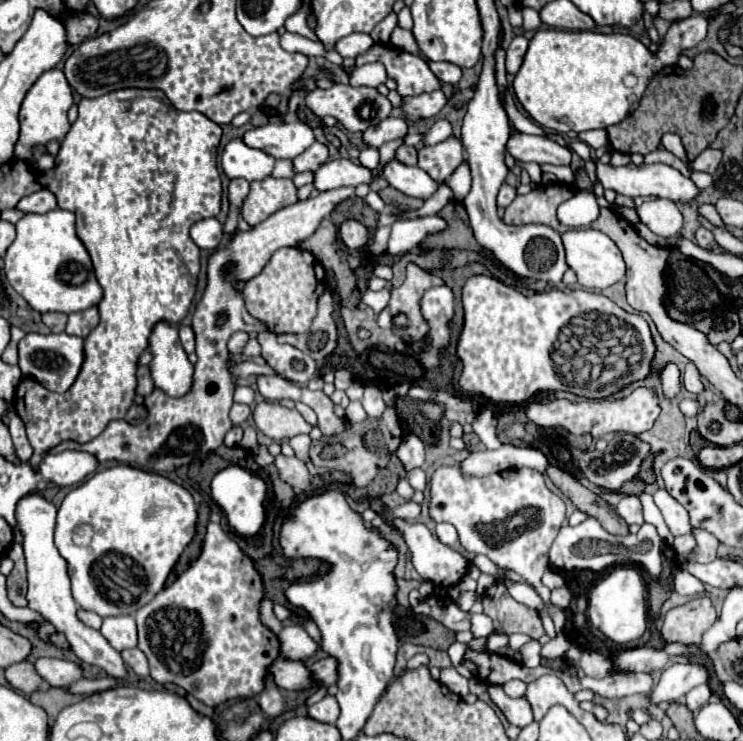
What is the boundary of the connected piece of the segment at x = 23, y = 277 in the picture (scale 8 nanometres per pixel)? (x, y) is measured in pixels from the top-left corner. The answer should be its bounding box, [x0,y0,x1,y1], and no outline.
[5,209,103,313]

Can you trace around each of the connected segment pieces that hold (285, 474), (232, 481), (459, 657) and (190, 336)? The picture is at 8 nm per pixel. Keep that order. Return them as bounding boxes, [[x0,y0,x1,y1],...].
[[275,455,311,491],[211,465,269,539],[447,643,465,667],[179,325,195,353]]

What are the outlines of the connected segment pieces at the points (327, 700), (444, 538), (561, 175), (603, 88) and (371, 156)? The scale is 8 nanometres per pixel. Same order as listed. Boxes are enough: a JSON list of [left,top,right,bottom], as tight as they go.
[[309,695,339,723],[437,523,457,545],[541,165,575,183],[513,15,709,133],[359,147,379,171]]

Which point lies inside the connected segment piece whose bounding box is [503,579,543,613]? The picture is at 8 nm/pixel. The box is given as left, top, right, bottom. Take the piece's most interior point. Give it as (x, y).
(520, 591)

